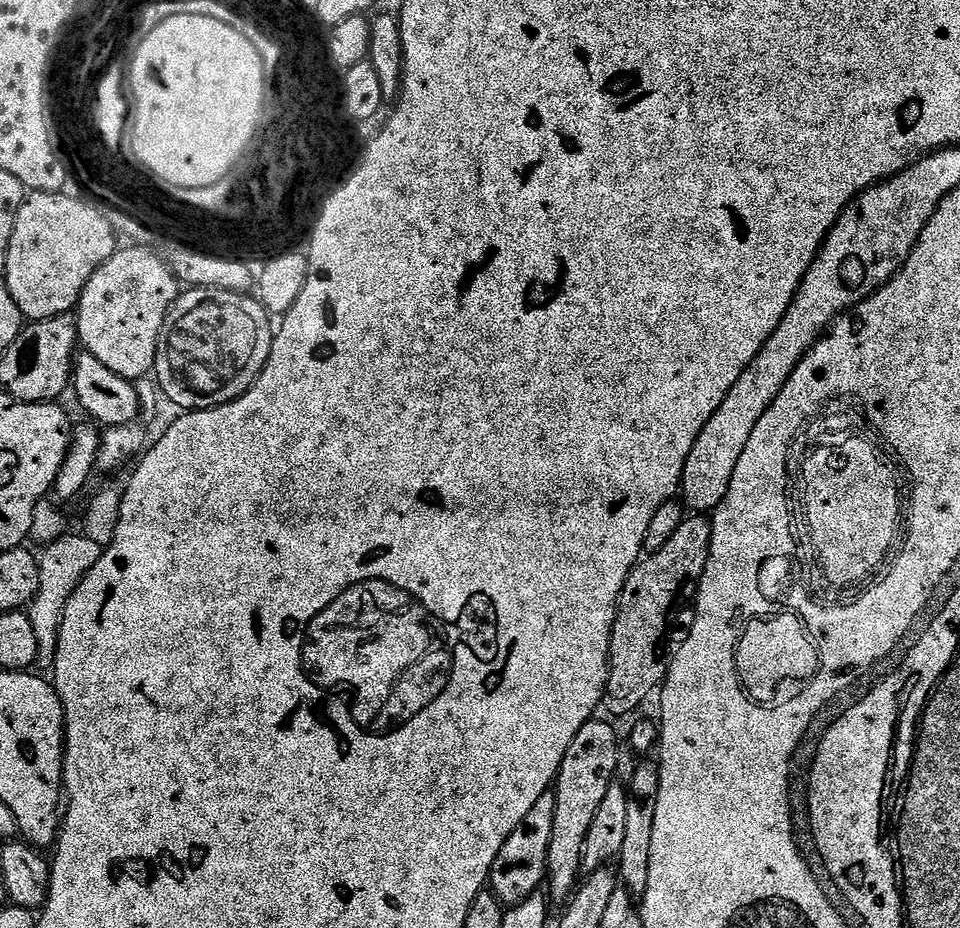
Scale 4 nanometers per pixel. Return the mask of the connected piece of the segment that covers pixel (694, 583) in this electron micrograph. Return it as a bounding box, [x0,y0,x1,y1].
[602,514,711,717]

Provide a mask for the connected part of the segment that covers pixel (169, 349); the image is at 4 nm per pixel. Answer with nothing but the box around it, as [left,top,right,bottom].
[154,286,274,410]

